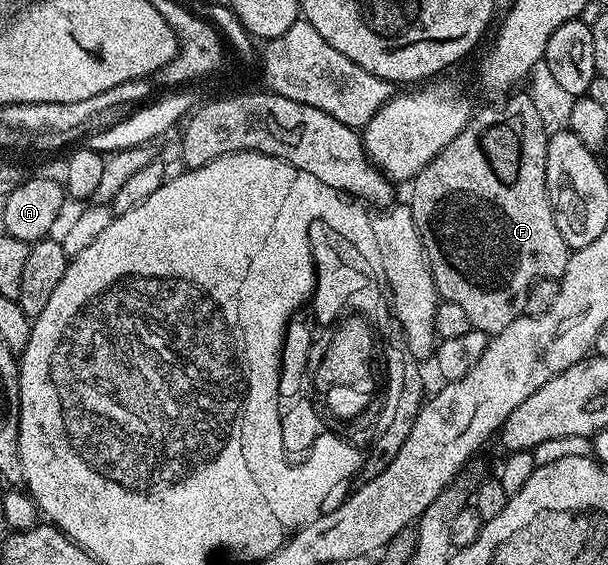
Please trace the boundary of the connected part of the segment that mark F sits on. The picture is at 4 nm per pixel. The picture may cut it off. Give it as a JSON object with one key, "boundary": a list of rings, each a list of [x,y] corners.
{"boundary":[[[520,93],[517,97],[512,97],[509,101],[494,106],[493,109],[484,109],[479,113],[480,110],[471,118],[464,130],[452,142],[446,144],[445,149],[437,154],[428,165],[422,167],[416,177],[410,181],[410,186],[412,186],[410,208],[414,215],[414,223],[418,227],[418,235],[424,244],[428,266],[432,269],[432,278],[436,284],[437,293],[443,300],[458,303],[458,307],[463,307],[466,315],[470,318],[473,329],[495,335],[506,331],[506,327],[510,327],[510,323],[514,323],[519,317],[525,316],[527,309],[524,308],[528,305],[528,292],[531,291],[532,284],[535,281],[540,281],[543,277],[559,279],[564,276],[570,250],[558,231],[558,223],[554,223],[554,211],[548,198],[546,147],[548,146],[550,133],[549,130],[544,130],[544,117],[540,114],[539,107],[526,94]]]}

